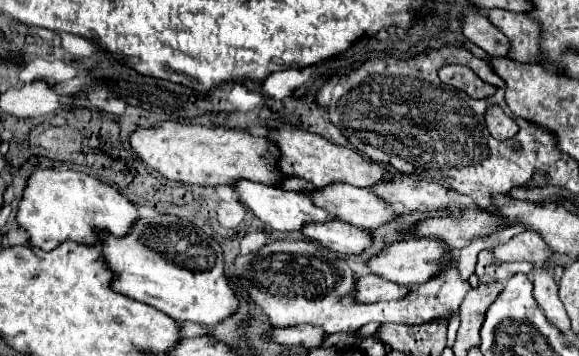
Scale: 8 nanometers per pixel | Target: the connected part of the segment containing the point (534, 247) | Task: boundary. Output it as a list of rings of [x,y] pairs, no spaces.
[[[525,230],[517,236],[513,236],[507,244],[499,244],[497,254],[505,262],[517,262],[517,260],[527,260],[527,262],[543,262],[551,258],[551,248],[539,238],[537,232]]]

